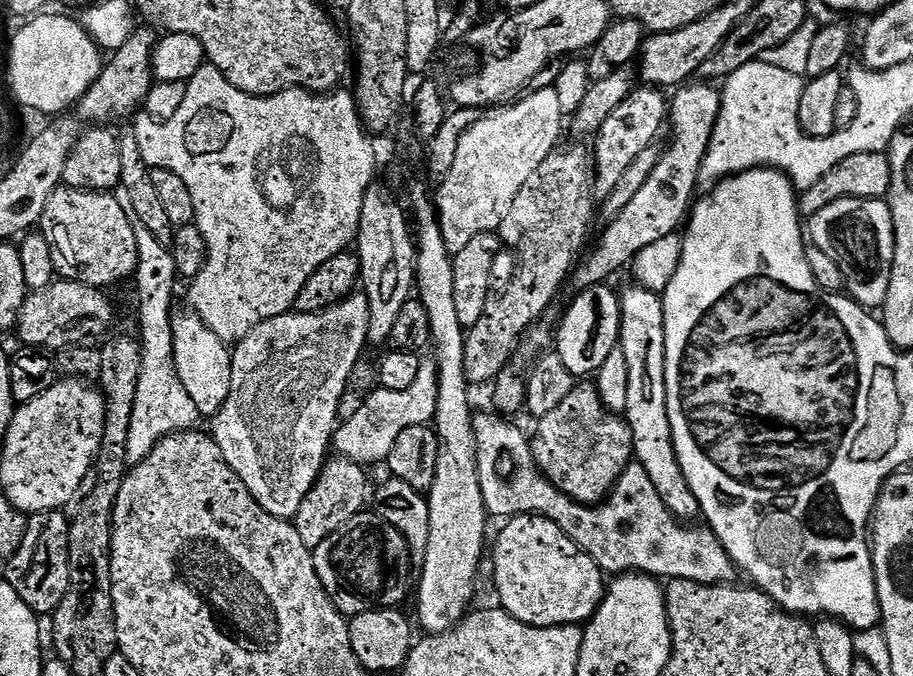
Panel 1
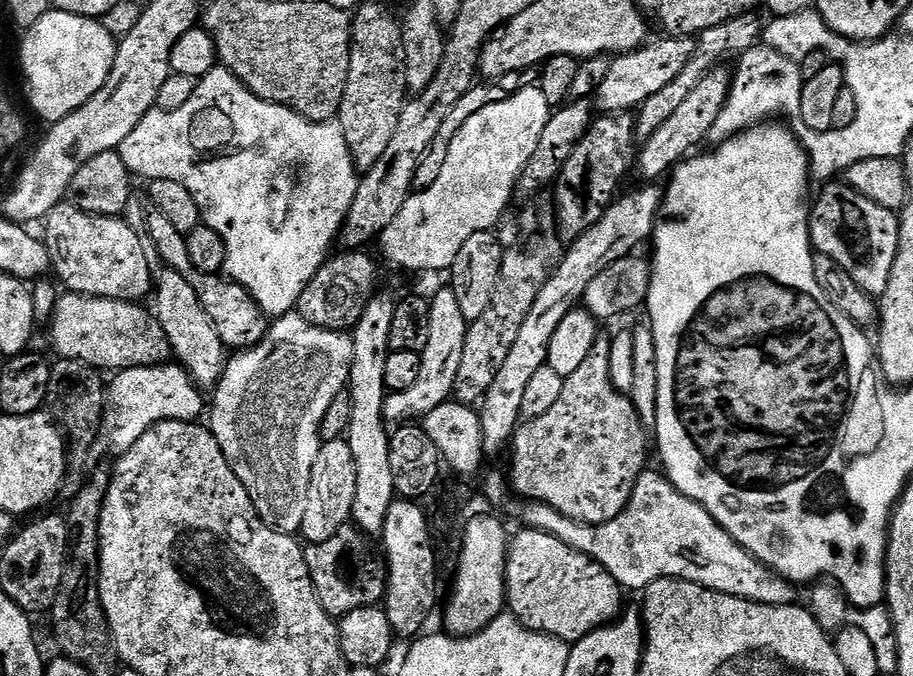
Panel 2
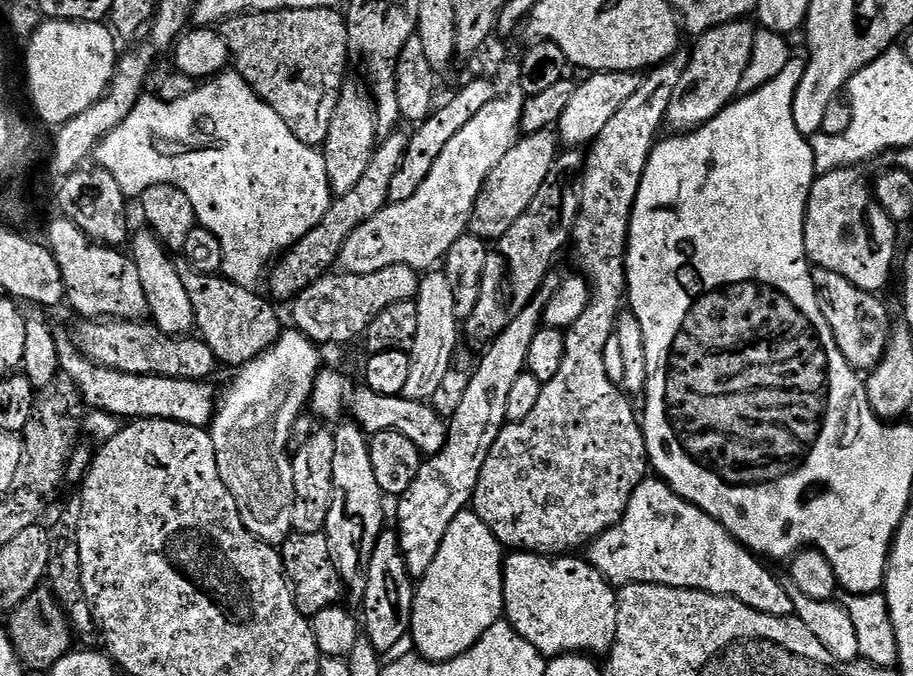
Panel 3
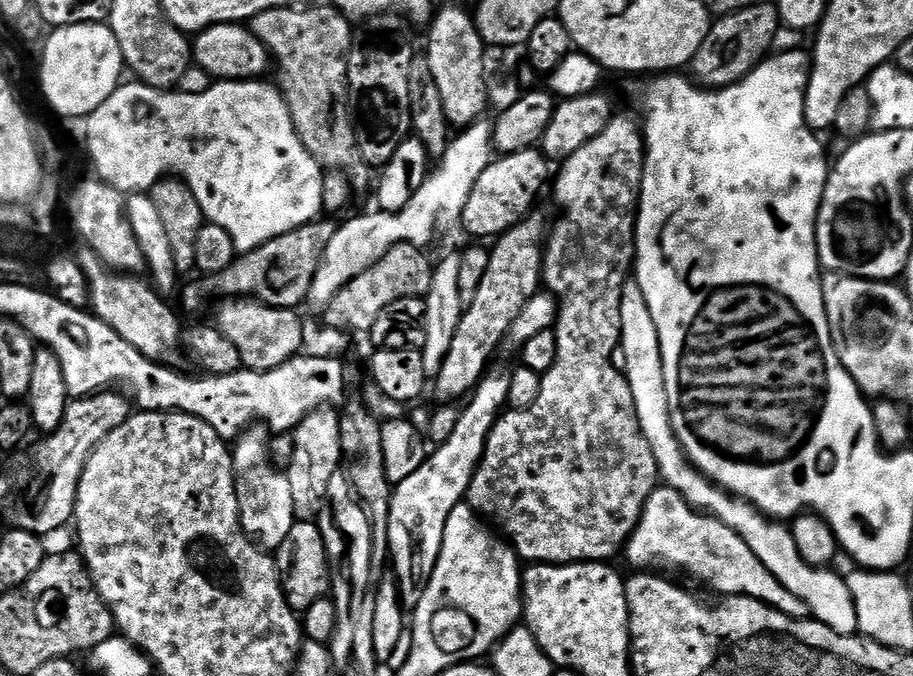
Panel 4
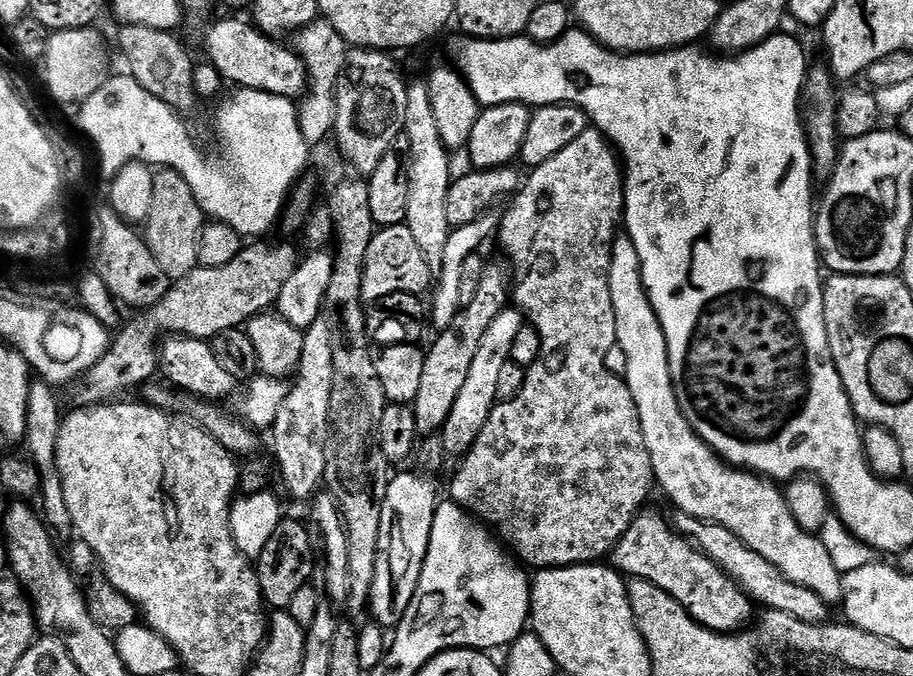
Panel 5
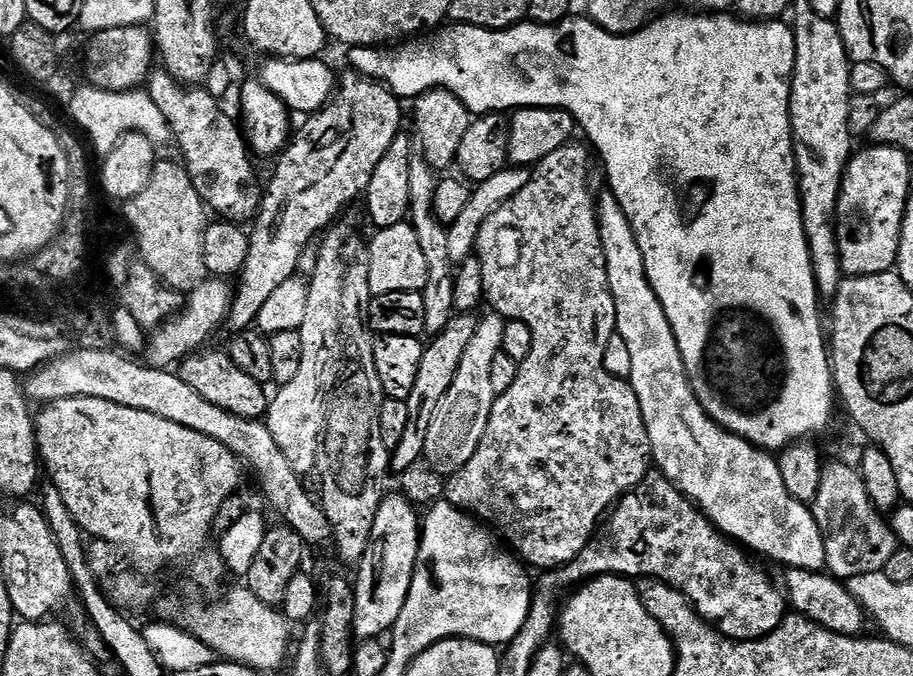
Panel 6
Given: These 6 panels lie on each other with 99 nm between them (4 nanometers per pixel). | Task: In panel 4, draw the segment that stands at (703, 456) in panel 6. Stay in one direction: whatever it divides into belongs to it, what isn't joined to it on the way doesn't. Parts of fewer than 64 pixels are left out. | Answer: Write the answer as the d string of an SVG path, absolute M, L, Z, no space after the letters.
M625 283L620 290L619 309L621 311L622 330L620 331L620 346L624 348L626 368L623 373L627 378L631 394L634 395L635 413L638 414L640 432L650 443L654 453L654 462L658 462L660 480L667 487L678 490L682 498L691 508L713 516L718 522L730 526L750 550L802 602L806 602L811 619L830 626L832 630L843 636L854 636L858 632L858 614L854 606L854 598L850 594L850 586L843 575L831 572L831 567L815 568L807 564L798 554L798 546L794 546L791 527L771 516L766 516L740 497L732 495L719 488L717 484L707 480L681 450L681 444L673 432L670 422L669 403L666 399L665 382L662 378L661 350L658 342L657 327L646 306L646 298L639 284Z

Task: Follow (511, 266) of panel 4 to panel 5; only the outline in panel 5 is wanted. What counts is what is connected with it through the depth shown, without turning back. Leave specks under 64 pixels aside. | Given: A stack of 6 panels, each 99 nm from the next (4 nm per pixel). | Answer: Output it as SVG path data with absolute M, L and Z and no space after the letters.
M485 263L482 282L478 282L478 290L474 299L461 307L460 313L450 322L448 328L439 333L440 336L424 354L422 366L422 383L418 386L418 394L411 406L414 418L418 422L418 434L421 438L435 435L444 427L446 418L450 418L450 410L454 410L454 402L462 391L466 377L470 375L470 365L474 363L474 354L478 354L478 346L486 330L490 330L490 322L502 314L502 310L510 304L510 272L500 264Z

